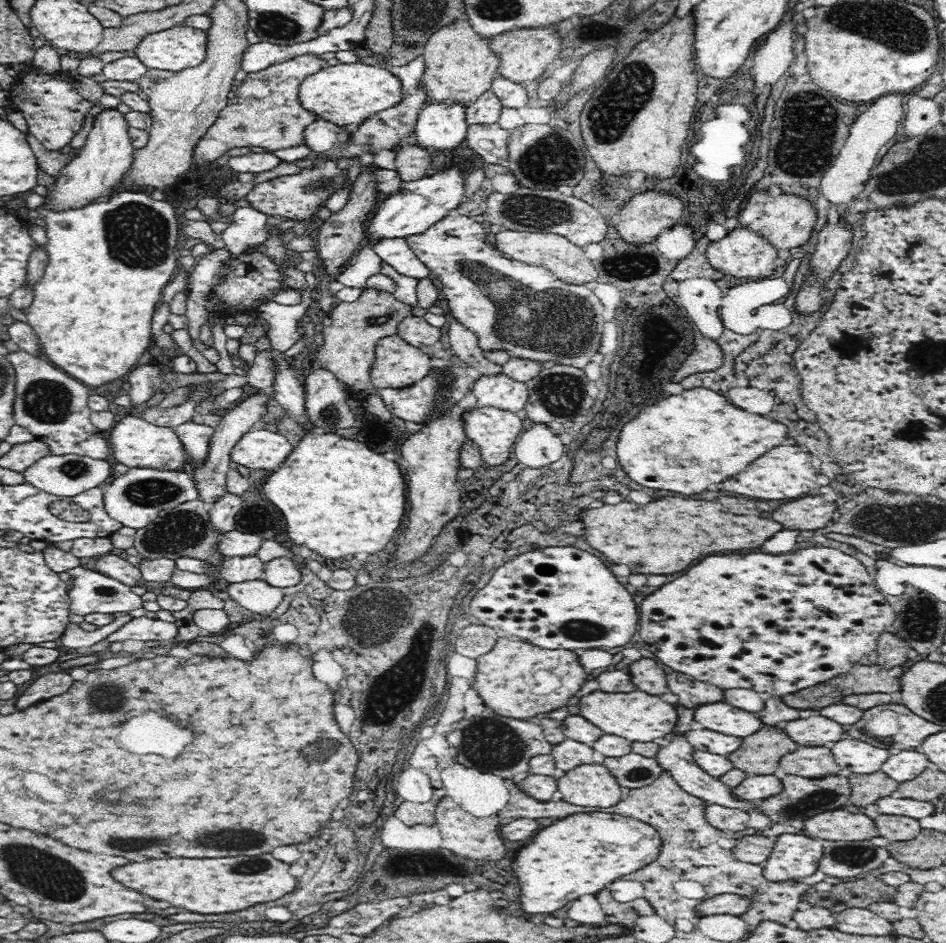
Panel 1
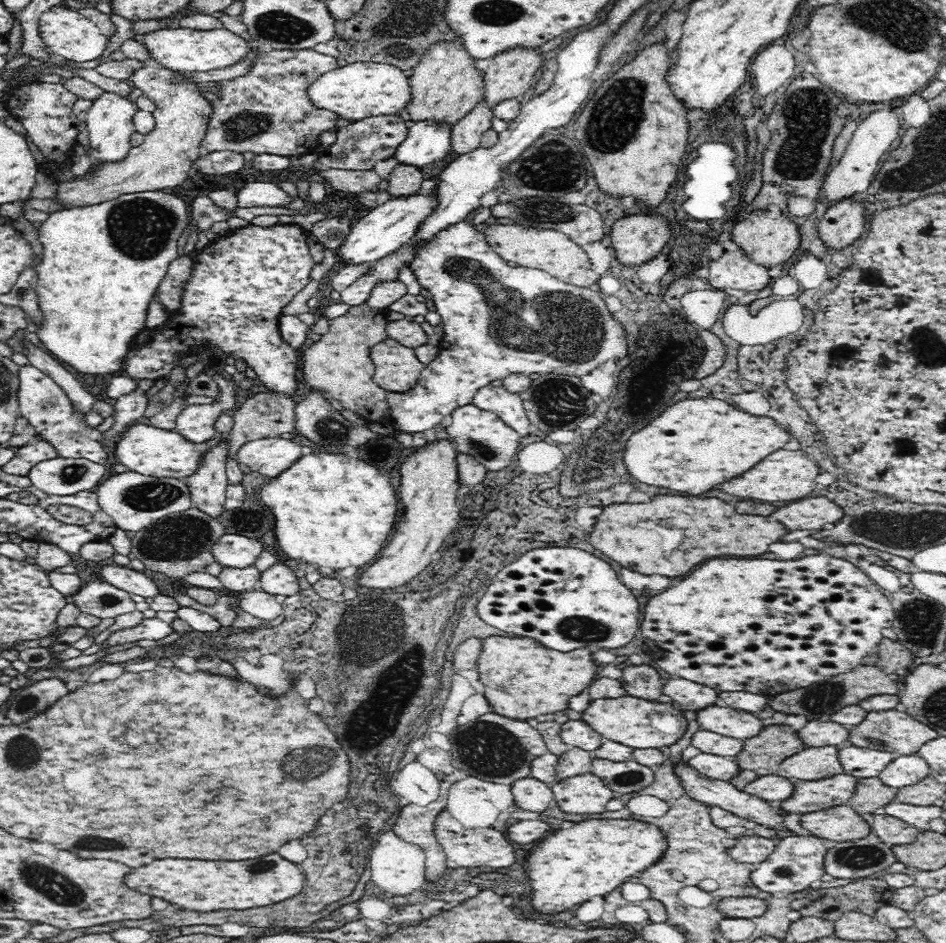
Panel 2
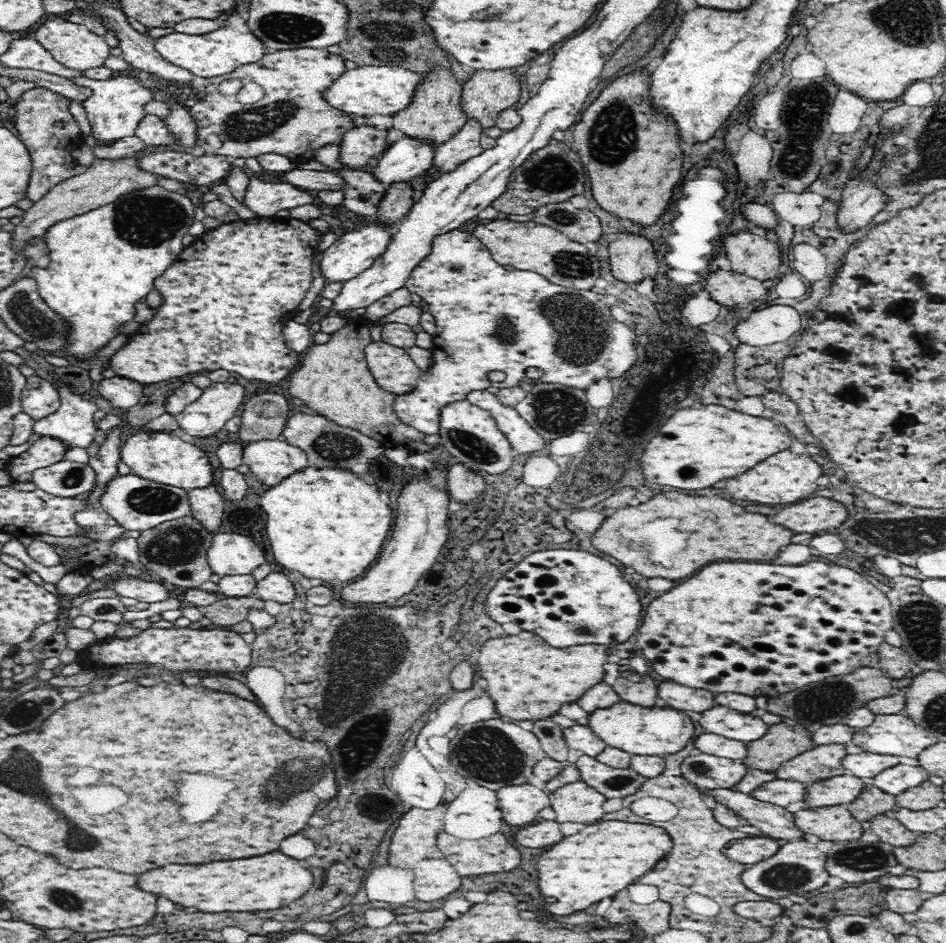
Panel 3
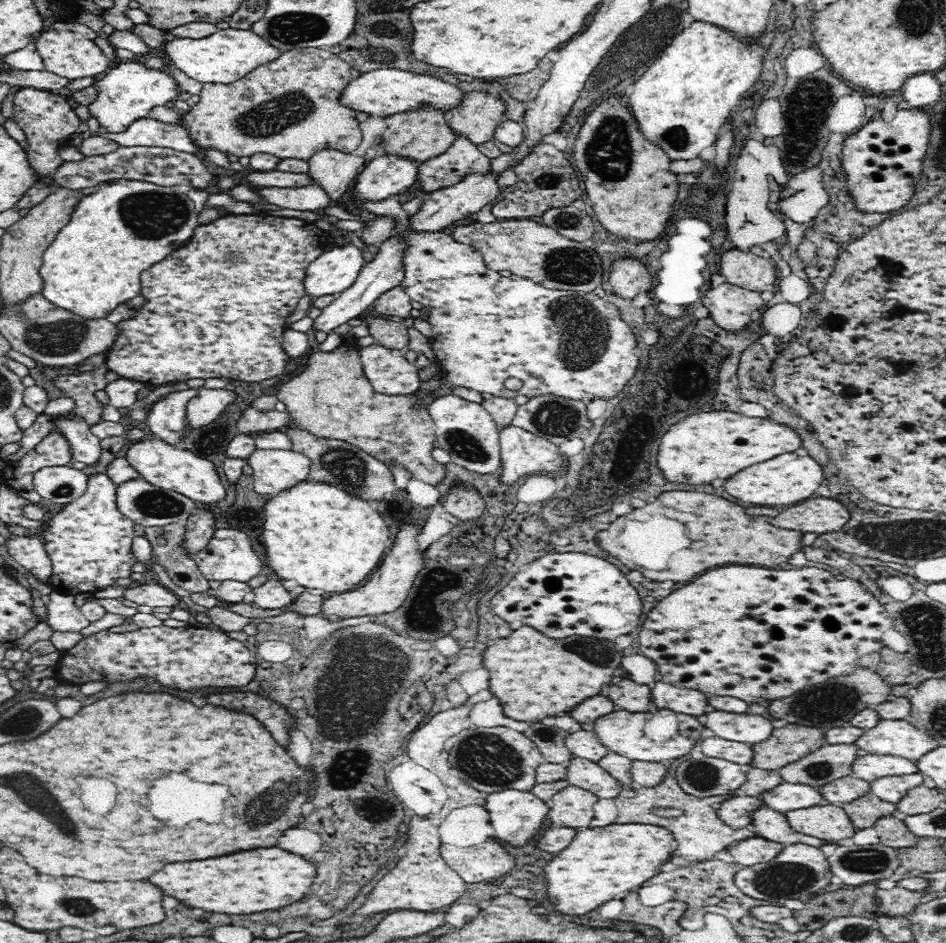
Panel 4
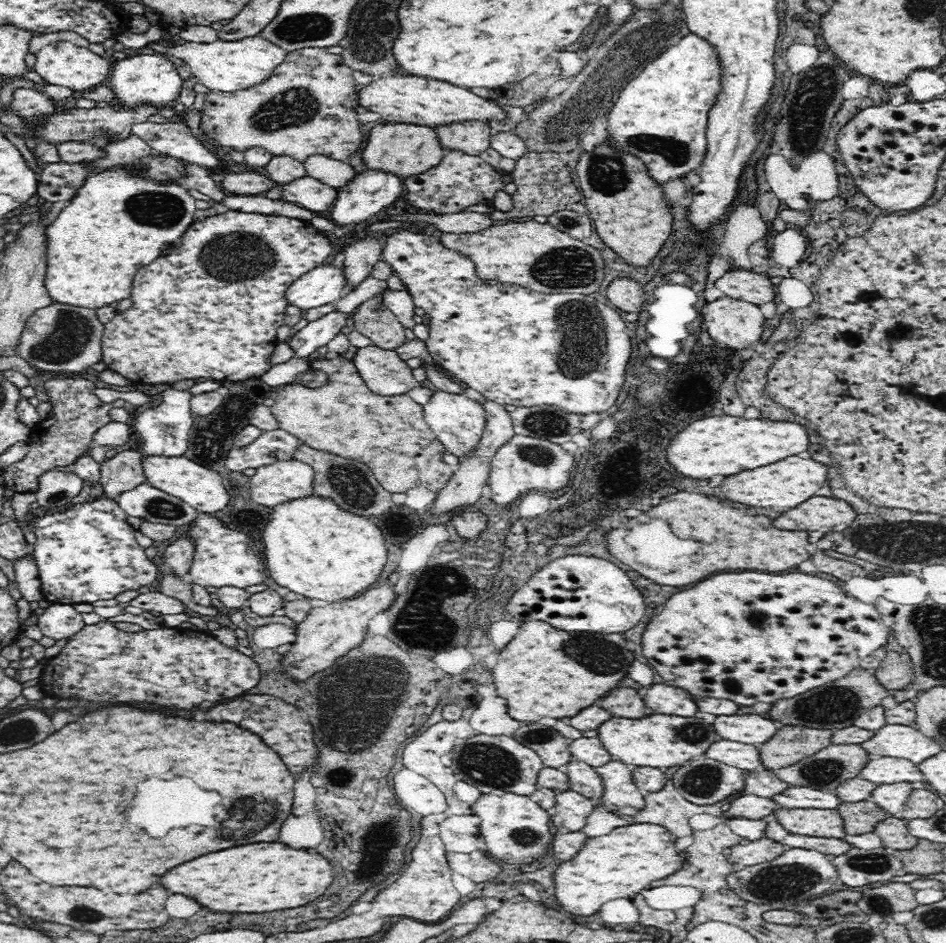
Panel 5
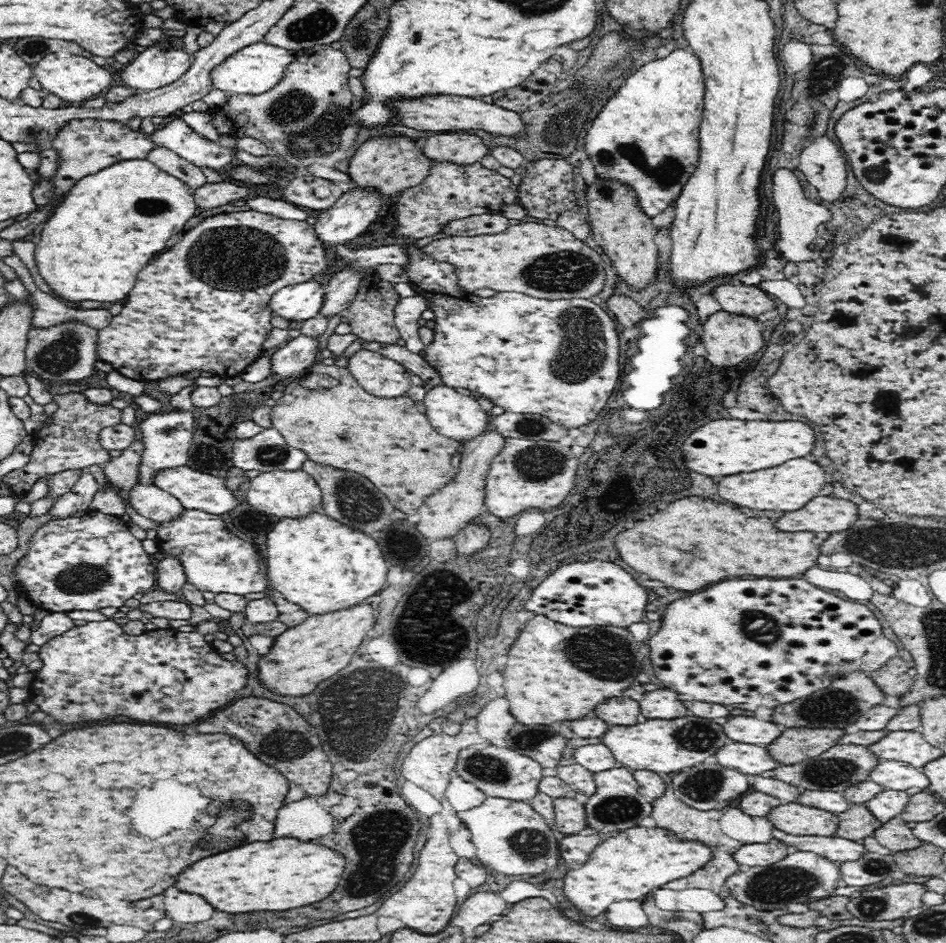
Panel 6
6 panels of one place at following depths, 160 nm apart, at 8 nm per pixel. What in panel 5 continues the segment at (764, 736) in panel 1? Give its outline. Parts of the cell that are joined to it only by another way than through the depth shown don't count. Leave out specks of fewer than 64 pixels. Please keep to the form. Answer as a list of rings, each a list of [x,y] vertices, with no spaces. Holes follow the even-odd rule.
[[[784,725],[776,733],[766,744],[758,746],[761,764],[771,771],[792,766],[832,745],[833,731],[828,729]]]

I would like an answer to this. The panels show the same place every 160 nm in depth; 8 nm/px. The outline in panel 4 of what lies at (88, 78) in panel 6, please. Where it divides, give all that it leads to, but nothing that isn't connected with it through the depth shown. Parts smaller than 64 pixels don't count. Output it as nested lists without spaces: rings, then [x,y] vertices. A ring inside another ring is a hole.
[[[50,29],[42,33],[34,40],[34,43],[38,54],[41,54],[44,61],[45,69],[58,76],[68,78],[68,80],[86,78],[86,76],[99,78],[113,65],[92,38],[78,32],[72,32],[71,29]]]

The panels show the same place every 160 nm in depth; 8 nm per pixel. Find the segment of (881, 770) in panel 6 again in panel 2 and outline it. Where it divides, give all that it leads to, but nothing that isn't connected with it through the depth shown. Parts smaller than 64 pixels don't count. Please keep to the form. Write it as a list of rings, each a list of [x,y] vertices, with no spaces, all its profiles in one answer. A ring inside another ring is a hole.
[[[850,746],[838,750],[839,761],[843,772],[860,778],[879,776],[881,770],[896,759],[899,755],[888,751],[870,750],[870,748],[860,748]]]

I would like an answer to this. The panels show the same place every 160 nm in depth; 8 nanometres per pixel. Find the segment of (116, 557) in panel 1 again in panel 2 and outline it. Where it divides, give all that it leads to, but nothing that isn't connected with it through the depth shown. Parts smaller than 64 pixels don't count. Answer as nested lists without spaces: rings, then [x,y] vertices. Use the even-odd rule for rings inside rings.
[[[115,564],[105,566],[101,570],[101,576],[112,586],[142,598],[152,598],[159,593],[158,586],[152,579],[129,566],[122,567]]]

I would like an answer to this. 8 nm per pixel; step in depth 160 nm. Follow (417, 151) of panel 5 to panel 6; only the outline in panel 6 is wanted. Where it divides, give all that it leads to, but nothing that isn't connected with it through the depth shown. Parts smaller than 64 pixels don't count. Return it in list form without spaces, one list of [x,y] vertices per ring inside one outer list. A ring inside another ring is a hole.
[[[402,136],[372,138],[357,150],[358,152],[351,158],[350,168],[348,168],[351,180],[355,182],[357,188],[374,185],[383,192],[385,201],[391,197],[400,196],[408,188],[418,186],[428,176],[433,165],[426,153],[424,156],[416,156],[414,142],[410,138],[402,138]]]

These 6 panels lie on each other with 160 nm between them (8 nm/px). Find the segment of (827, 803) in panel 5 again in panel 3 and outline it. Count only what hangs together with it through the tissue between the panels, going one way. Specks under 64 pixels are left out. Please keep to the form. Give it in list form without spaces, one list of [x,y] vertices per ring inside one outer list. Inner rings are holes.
[[[776,778],[770,782],[764,782],[750,794],[758,800],[787,808],[794,802],[805,800],[805,788],[806,786],[802,783]]]

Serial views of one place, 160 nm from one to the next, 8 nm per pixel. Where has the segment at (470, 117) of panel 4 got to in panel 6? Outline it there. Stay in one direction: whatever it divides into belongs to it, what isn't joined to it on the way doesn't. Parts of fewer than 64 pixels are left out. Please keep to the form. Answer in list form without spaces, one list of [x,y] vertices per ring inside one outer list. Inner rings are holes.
[[[468,132],[434,133],[423,139],[423,151],[431,161],[451,162],[458,166],[470,166],[489,154],[486,143]]]

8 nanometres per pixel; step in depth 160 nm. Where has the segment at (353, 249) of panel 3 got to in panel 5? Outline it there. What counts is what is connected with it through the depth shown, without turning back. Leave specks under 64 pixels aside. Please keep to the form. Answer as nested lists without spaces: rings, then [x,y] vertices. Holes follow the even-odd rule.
[[[339,261],[327,266],[318,265],[287,288],[287,300],[303,312],[335,302],[347,292],[346,274],[345,266]]]

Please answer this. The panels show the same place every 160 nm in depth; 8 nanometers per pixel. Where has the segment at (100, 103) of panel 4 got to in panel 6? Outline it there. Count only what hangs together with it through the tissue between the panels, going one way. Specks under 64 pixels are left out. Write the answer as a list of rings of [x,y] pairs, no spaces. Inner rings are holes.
[[[146,47],[125,65],[120,82],[133,90],[156,90],[175,83],[190,65],[190,53],[186,49]]]

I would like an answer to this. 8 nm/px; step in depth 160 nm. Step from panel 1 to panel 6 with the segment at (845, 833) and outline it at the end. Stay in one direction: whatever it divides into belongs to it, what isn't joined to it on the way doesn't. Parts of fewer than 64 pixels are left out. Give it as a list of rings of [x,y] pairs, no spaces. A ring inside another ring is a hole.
[[[783,802],[766,818],[776,829],[794,836],[834,836],[839,824],[836,813],[798,802]]]

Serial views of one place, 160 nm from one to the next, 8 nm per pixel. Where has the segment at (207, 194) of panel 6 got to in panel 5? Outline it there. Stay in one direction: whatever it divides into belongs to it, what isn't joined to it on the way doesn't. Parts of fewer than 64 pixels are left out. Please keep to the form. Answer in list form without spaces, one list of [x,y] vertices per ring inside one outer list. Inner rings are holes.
[[[248,171],[225,175],[219,187],[227,195],[261,195],[268,193],[270,188],[276,188],[276,182],[270,177]]]

